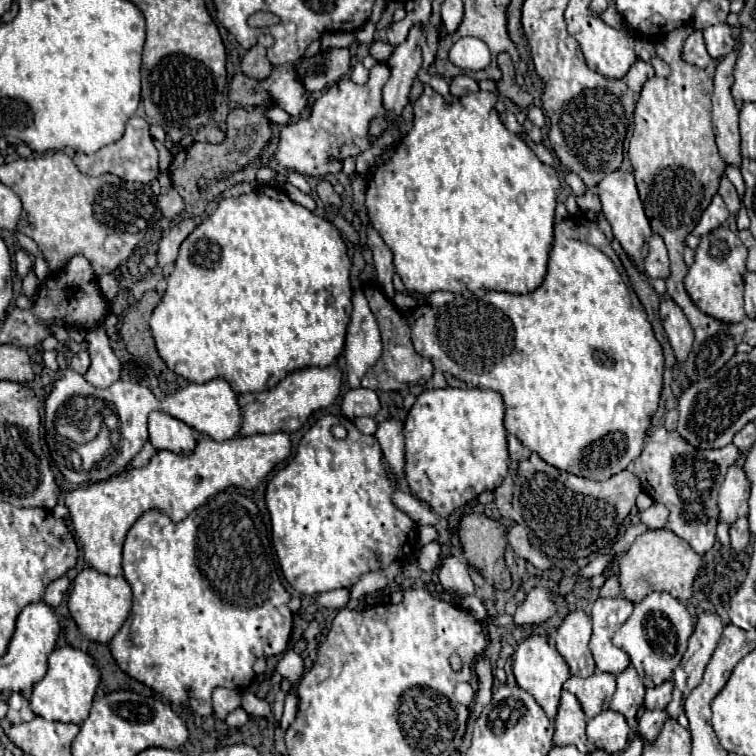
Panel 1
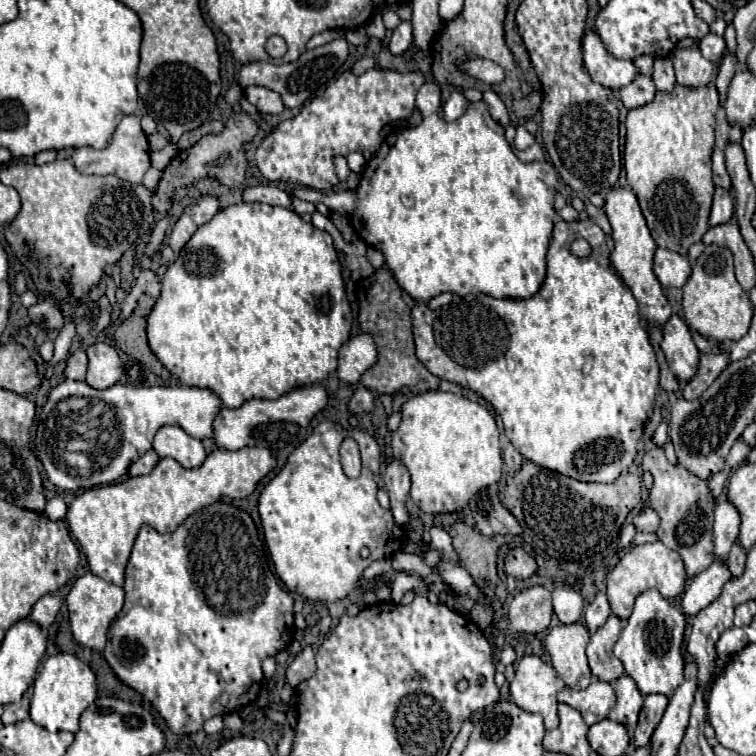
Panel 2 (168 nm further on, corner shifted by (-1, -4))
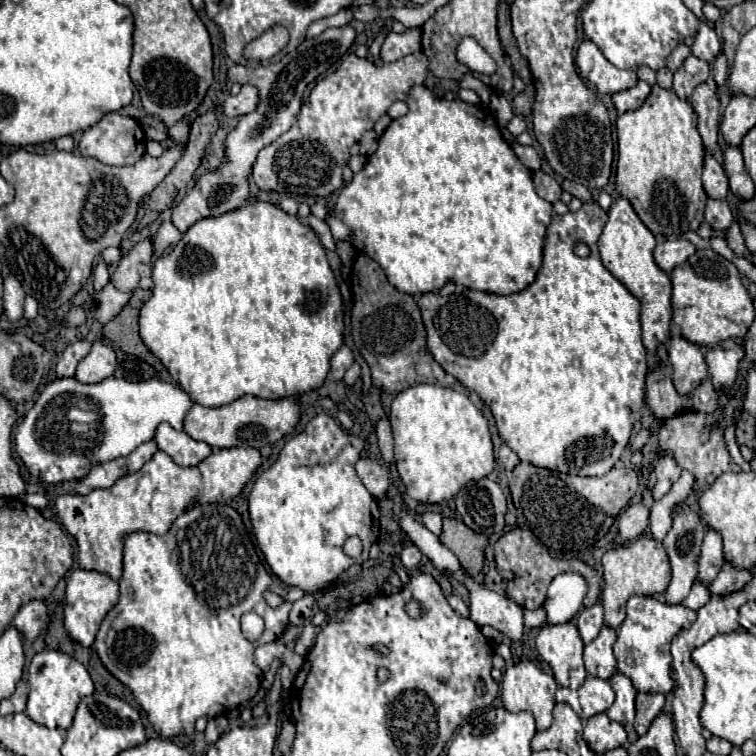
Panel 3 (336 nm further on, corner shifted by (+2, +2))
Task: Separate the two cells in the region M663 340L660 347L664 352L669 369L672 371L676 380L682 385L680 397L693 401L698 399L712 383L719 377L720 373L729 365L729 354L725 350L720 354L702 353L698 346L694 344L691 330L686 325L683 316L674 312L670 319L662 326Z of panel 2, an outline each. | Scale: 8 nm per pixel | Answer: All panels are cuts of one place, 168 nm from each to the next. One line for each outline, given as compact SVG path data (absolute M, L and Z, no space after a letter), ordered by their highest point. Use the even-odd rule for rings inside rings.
M674 312L661 330L663 340L660 347L669 369L680 385L688 384L698 372L702 352L694 344L691 330L680 313Z
M726 350L720 354L702 353L696 376L688 384L682 385L680 397L688 401L698 399L728 365L729 354Z

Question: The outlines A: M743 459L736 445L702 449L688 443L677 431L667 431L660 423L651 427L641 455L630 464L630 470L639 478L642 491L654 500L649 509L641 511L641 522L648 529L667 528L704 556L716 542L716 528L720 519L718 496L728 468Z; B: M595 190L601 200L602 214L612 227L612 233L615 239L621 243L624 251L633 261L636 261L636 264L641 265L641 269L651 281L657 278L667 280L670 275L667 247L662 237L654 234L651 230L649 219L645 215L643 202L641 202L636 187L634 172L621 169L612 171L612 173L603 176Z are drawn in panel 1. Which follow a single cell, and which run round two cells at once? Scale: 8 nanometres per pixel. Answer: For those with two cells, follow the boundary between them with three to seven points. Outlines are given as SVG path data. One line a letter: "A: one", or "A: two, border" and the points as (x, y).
A: two, border (654, 502), (660, 502), (669, 512), (666, 527)
B: two, border (653, 233), (648, 239), (647, 252), (642, 258), (641, 264)

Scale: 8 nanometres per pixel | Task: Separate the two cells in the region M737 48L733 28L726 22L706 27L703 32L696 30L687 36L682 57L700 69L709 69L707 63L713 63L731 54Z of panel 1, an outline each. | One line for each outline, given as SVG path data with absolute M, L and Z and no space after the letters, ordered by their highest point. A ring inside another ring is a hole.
M726 22L706 27L702 33L707 52L712 57L713 62L721 60L727 54L731 54L733 49L737 48L733 28Z
M696 30L687 36L682 57L691 65L695 65L700 69L709 69L710 66L707 63L713 63L713 60L707 52L702 31Z

